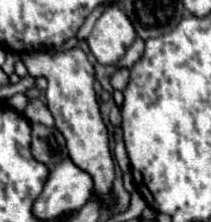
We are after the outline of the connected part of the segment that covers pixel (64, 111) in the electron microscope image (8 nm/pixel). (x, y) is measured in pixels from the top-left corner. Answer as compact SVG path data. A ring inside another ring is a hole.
M80 48L48 52L36 50L20 56L28 74L32 78L44 76L48 80L46 100L52 116L56 118L56 128L64 134L70 158L76 166L82 166L94 178L94 190L110 190L114 182L114 162L110 154L110 140L108 128L102 120L100 106L94 92L94 66L90 64L88 56Z

